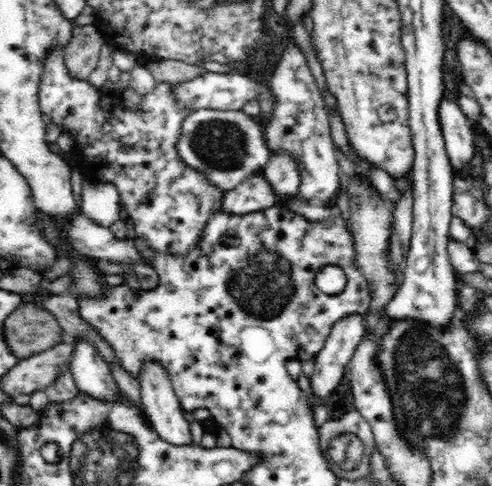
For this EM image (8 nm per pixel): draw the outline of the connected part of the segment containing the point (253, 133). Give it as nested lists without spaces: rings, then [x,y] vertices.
[[[196,109],[181,122],[175,149],[184,164],[201,172],[216,188],[226,191],[236,188],[250,174],[263,172],[271,154],[258,119],[241,110]]]

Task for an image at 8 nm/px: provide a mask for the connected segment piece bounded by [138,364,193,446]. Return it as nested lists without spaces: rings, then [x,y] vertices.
[[[148,364],[138,378],[141,392],[141,404],[146,412],[148,421],[153,429],[161,436],[162,440],[176,446],[192,445],[192,432],[190,425],[182,413],[182,405],[174,392],[168,373],[158,364]]]

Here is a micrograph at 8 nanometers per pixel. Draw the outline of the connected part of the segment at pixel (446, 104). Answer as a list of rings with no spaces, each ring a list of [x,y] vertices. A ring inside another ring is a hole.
[[[442,97],[438,107],[438,118],[451,165],[464,167],[473,157],[472,123],[458,103]]]

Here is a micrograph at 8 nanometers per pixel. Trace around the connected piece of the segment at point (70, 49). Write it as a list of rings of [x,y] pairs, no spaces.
[[[97,24],[75,25],[64,48],[64,62],[75,79],[87,80],[96,68],[100,49],[108,42]]]

